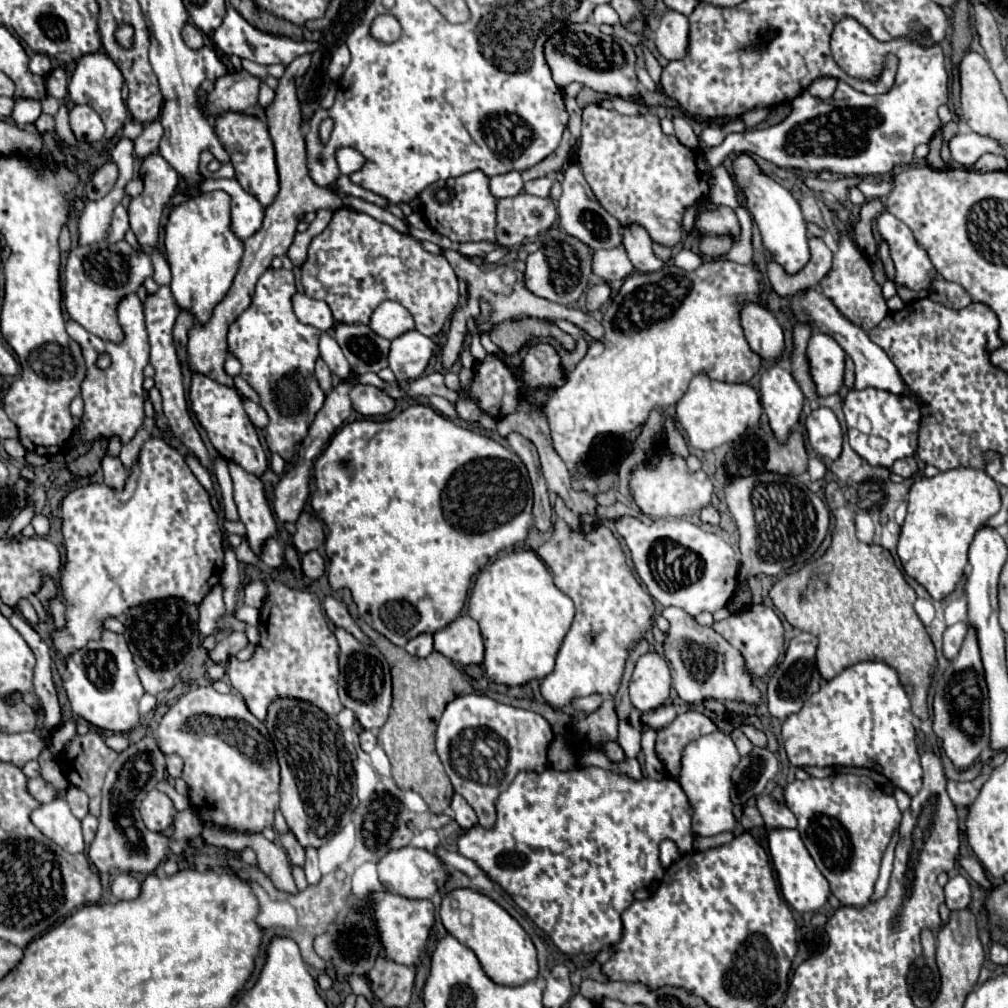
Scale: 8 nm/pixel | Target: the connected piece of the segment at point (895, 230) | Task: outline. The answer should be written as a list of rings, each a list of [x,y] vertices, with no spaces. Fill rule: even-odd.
[[[888,211],[880,213],[876,223],[878,233],[890,245],[890,255],[896,265],[896,285],[906,285],[914,291],[926,289],[936,277],[936,269],[926,251],[916,245],[910,229]]]

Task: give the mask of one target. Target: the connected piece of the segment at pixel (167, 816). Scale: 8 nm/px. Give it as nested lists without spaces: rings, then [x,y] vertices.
[[[152,789],[142,801],[142,821],[150,831],[166,831],[174,821],[174,813],[176,809],[170,797],[160,793],[158,789]]]

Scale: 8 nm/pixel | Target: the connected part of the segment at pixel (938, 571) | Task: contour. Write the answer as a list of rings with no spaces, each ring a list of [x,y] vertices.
[[[952,469],[930,479],[914,481],[908,493],[908,515],[898,541],[898,557],[906,575],[916,579],[934,601],[954,593],[968,563],[968,545],[978,527],[982,527],[1000,509],[996,481],[986,471]]]

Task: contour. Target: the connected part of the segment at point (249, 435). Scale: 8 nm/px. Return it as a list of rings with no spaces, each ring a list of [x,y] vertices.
[[[192,371],[192,383],[190,383],[190,409],[194,411],[198,423],[206,429],[208,439],[212,441],[214,447],[218,447],[220,455],[224,455],[224,459],[240,463],[248,473],[254,475],[262,475],[264,469],[268,467],[268,459],[264,455],[264,449],[258,441],[256,429],[250,423],[244,407],[242,407],[242,399],[238,395],[236,387],[226,387],[202,373]]]

